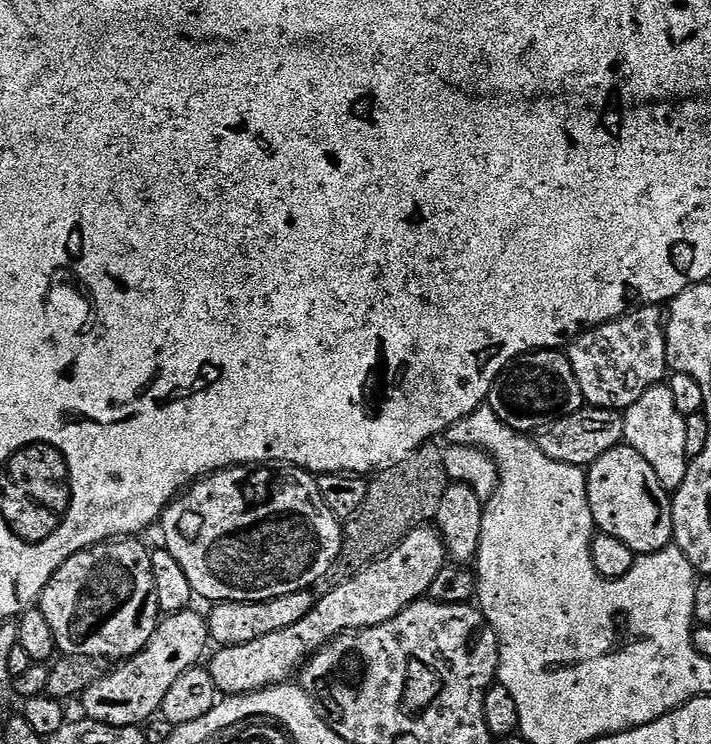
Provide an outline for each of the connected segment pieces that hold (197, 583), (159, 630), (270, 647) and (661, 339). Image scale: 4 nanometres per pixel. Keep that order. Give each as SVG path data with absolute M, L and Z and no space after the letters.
M248 466L223 468L185 488L165 508L158 521L158 529L164 535L163 547L174 554L199 599L201 596L207 602L273 600L315 589L315 584L335 569L344 541L342 521L326 506L313 473L291 466L281 469L281 472L272 472L276 470L264 466L257 471L260 472L257 476L252 476L253 469Z
M196 610L165 615L157 623L156 633L150 642L139 654L117 663L107 676L84 692L83 715L110 726L143 725L160 712L170 686L174 686L174 682L186 674L186 670L197 667L205 659L209 648L208 622L203 615L199 616Z
M421 526L410 530L410 534L406 534L406 538L402 538L402 542L388 555L375 560L373 564L366 566L349 580L333 583L333 588L325 596L321 595L317 599L310 614L306 614L302 622L294 622L294 626L286 626L286 630L266 634L263 638L254 638L254 642L246 642L242 646L217 647L216 653L215 651L211 653L212 661L210 656L206 664L208 673L214 678L217 693L224 696L241 696L247 692L260 692L275 684L289 683L303 669L308 657L332 643L335 636L340 636L343 632L357 632L359 628L373 628L382 622L390 622L417 600L425 599L430 590L430 582L434 582L438 570L442 570L445 563L444 542L435 527Z
M655 304L636 306L625 316L606 322L577 336L567 345L566 355L582 386L585 405L606 410L634 406L646 390L665 383L670 369L666 358L665 313Z

